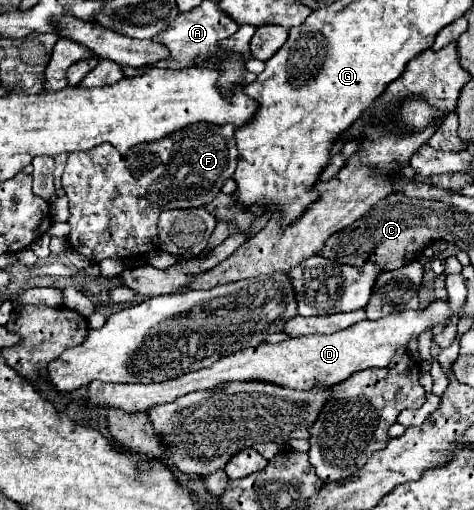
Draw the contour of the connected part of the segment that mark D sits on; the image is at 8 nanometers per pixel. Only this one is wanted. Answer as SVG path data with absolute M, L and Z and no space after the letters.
M436 298L428 302L420 310L400 310L392 312L380 320L362 320L352 324L346 330L334 334L308 334L300 338L290 338L278 344L260 344L256 348L238 350L226 358L220 358L214 366L202 368L198 372L190 372L160 384L102 384L92 382L88 390L88 398L96 406L112 406L122 408L124 412L144 412L154 404L174 402L178 396L188 394L192 390L212 390L216 386L224 386L232 380L264 380L276 382L280 386L288 386L294 390L308 390L314 384L340 384L350 378L358 370L366 368L384 368L390 364L392 356L398 348L408 348L412 338L418 338L424 330L436 326L448 326L454 314L448 298Z

